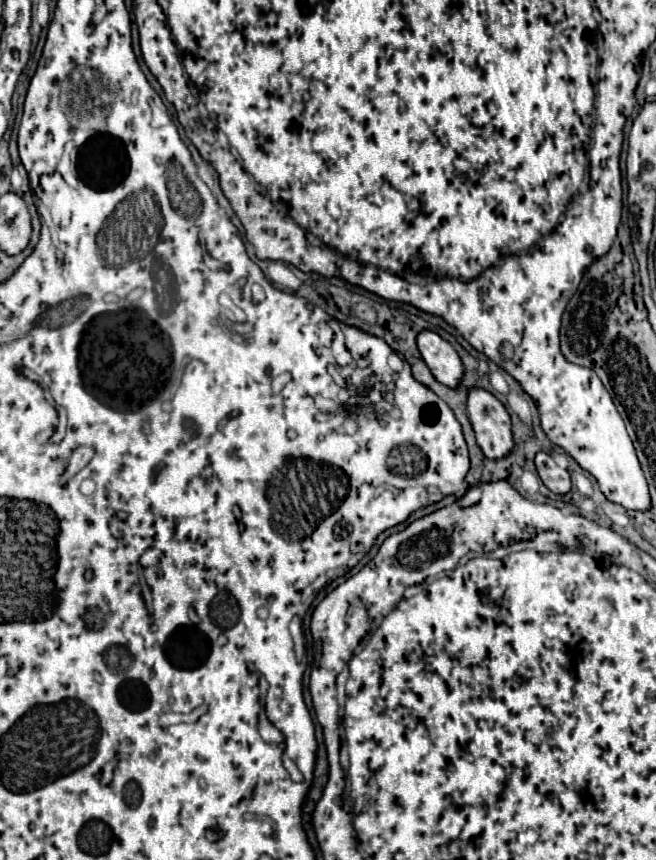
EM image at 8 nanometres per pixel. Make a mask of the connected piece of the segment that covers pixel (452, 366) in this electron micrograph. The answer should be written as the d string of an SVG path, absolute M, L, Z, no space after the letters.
M424 330L418 336L418 350L438 382L448 388L458 388L464 376L464 364L446 340L442 340L436 332Z

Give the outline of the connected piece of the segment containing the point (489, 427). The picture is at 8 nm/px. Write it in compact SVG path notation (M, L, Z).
M472 388L468 394L468 416L476 432L476 442L490 460L504 458L514 448L510 414L488 390Z

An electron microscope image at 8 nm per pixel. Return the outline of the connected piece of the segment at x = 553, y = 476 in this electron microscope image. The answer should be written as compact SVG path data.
M546 452L536 454L536 470L538 470L538 476L542 478L542 482L546 484L546 488L550 488L554 494L570 492L572 484L570 484L568 470L560 468L550 454L546 454Z

